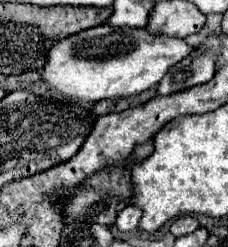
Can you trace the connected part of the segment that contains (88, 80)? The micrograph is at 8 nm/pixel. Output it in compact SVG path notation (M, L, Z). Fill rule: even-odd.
M102 24L58 40L46 56L40 78L50 90L66 98L84 102L126 98L156 86L168 68L192 54L192 50L184 40L156 38L146 28L112 28Z

